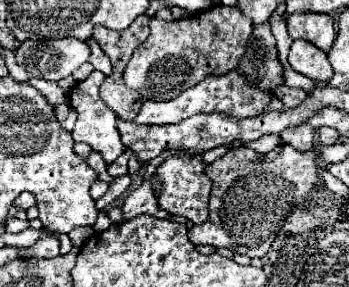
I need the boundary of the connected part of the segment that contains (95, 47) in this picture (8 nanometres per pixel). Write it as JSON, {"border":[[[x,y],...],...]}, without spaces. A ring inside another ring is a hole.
{"border":[[[90,39],[88,41],[90,45],[92,45],[92,55],[90,55],[90,63],[94,65],[94,69],[98,69],[98,71],[102,71],[106,77],[112,73],[112,65],[110,65],[110,59],[106,57],[106,53],[100,49],[100,45],[94,41],[94,39]]]}

